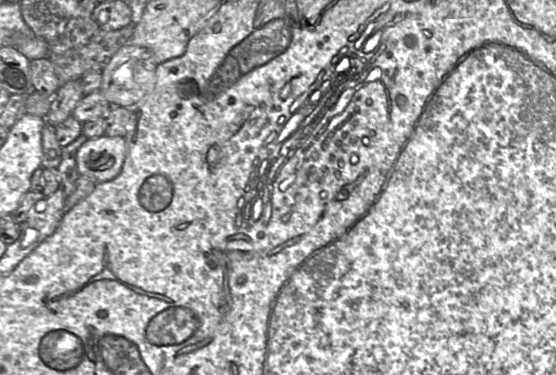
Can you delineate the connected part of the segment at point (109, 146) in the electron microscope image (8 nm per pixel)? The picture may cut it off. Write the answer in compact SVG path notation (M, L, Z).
M104 134L98 138L87 139L78 149L77 170L80 175L97 183L110 181L121 172L125 157L125 138Z

